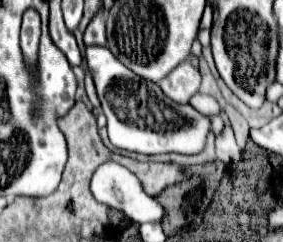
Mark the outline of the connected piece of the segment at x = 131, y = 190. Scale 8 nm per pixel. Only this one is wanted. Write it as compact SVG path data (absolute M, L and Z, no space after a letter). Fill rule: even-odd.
M107 161L103 165L97 167L93 179L91 179L91 191L95 195L95 199L99 199L99 203L105 203L113 209L123 211L133 223L147 223L147 221L161 221L165 215L165 209L161 207L161 203L157 203L155 197L147 195L141 181L123 165L115 163L115 161Z

